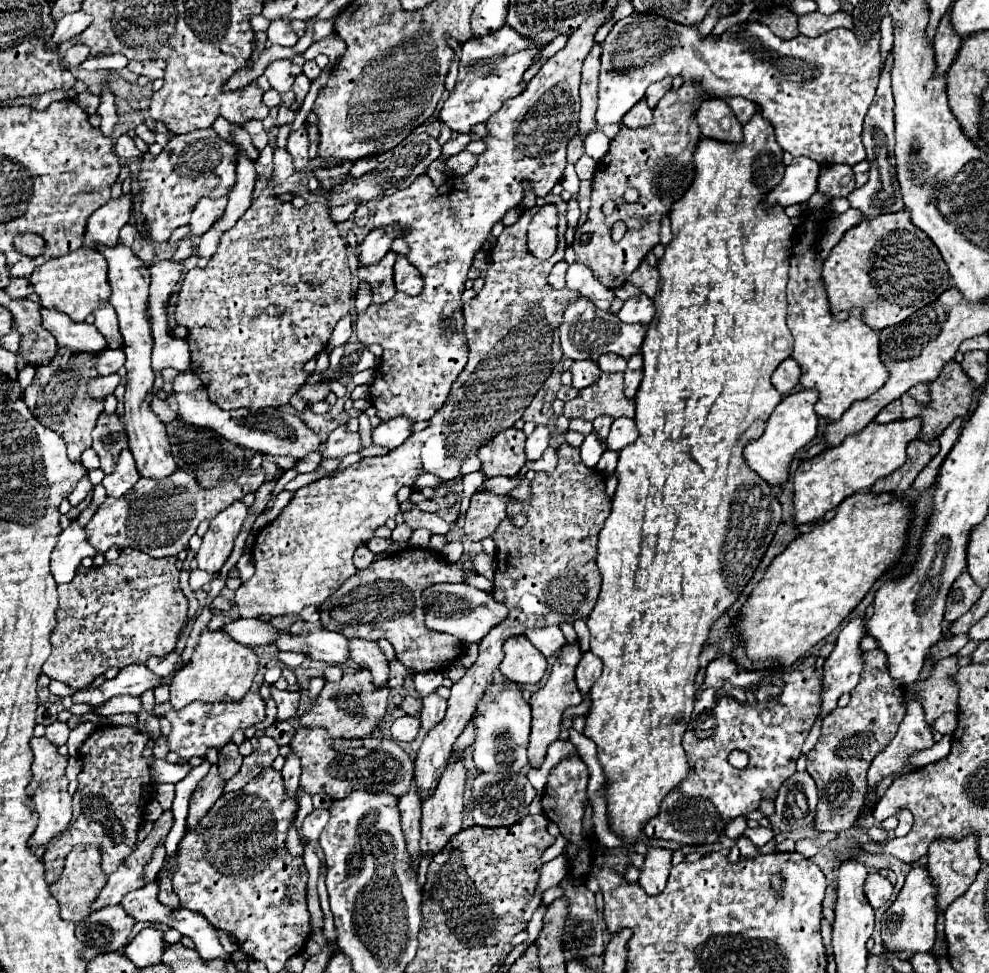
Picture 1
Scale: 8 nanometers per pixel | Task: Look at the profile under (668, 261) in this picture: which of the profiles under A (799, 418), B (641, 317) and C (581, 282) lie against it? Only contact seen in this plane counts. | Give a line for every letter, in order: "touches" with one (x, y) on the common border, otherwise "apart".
A: touches (757, 439)
B: touches (655, 312)
C: apart

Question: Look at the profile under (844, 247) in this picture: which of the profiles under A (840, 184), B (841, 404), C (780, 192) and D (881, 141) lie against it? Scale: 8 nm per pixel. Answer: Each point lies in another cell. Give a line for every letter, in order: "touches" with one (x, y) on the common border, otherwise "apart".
A: apart
B: touches (850, 312)
C: apart
D: touches (882, 213)

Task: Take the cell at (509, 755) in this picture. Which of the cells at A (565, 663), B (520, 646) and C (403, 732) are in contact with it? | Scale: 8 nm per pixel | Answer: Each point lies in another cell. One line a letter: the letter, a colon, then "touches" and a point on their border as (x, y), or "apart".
A: touches (529, 733)
B: touches (511, 680)
C: apart

